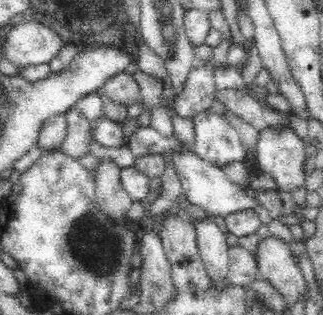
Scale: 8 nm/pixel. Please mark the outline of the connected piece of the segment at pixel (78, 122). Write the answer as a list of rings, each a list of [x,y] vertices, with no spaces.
[[[74,106],[65,114],[68,133],[59,149],[75,158],[89,154],[94,123],[84,118]]]

